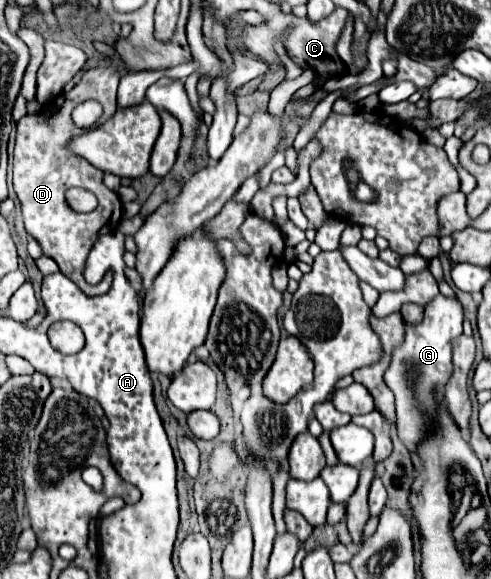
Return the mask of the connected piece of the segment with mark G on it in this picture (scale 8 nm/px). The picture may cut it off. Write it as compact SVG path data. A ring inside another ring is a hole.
M440 294L424 308L424 318L420 324L406 322L404 342L392 350L392 358L384 374L384 382L396 398L398 438L412 454L416 454L416 448L424 440L428 440L438 428L436 414L440 404L436 398L436 390L446 386L452 376L454 370L452 340L462 336L462 320L464 320L464 312L460 302L456 298L446 298Z

